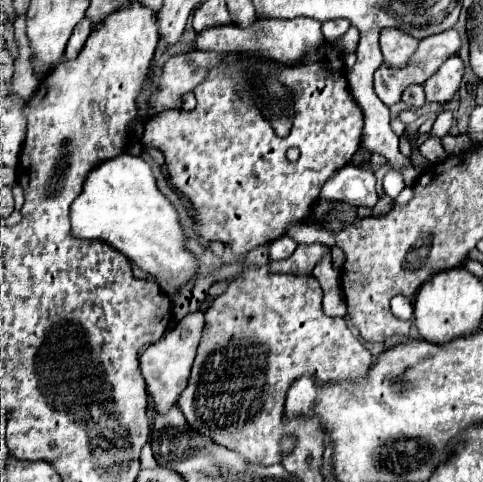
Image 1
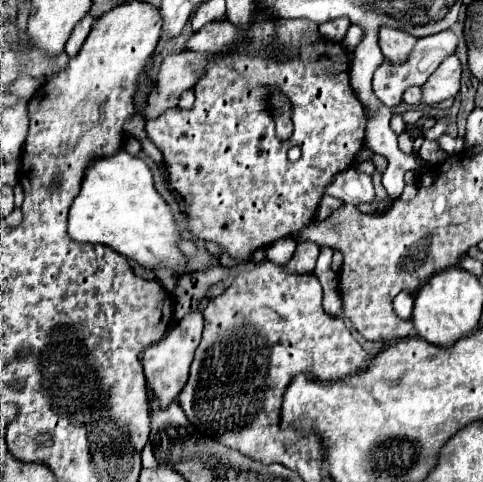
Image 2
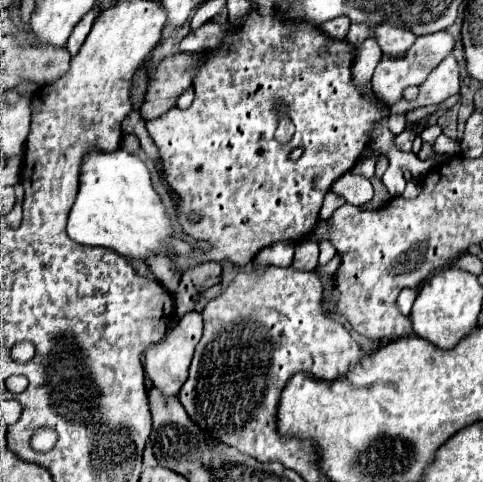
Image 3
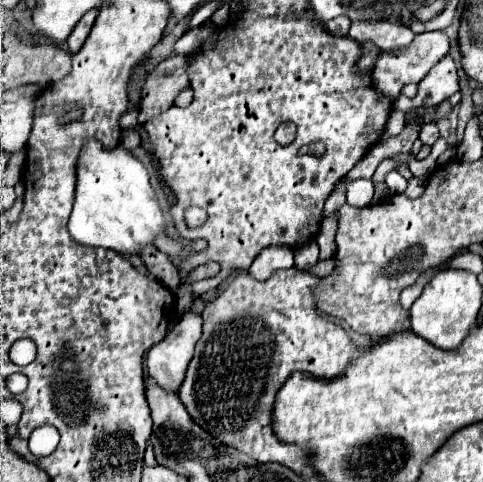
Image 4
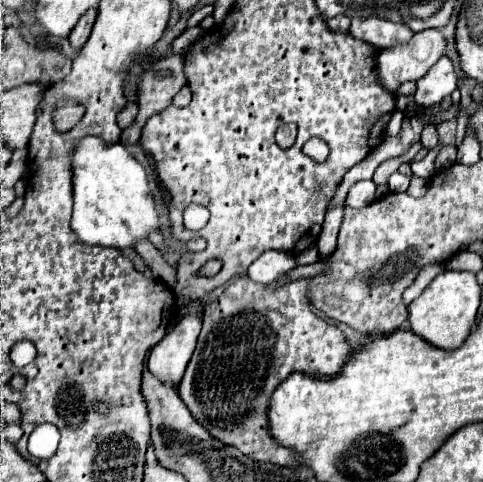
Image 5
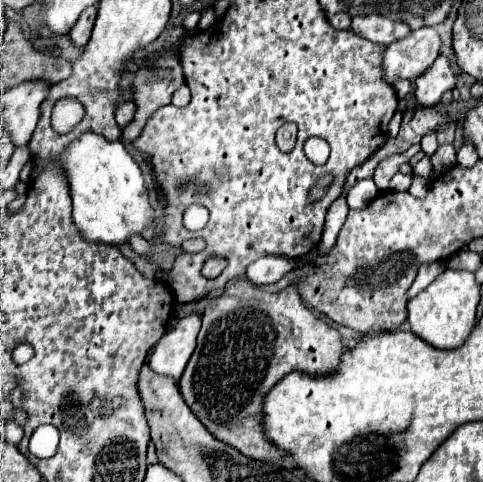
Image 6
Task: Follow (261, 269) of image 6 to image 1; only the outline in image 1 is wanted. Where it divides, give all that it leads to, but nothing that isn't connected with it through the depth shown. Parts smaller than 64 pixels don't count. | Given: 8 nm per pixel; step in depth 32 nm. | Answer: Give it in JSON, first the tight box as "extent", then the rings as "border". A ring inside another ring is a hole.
{"extent":[270,236,298,260],"border":[[[282,236],[282,238],[274,240],[270,244],[270,260],[284,260],[284,258],[292,256],[292,252],[296,250],[296,246],[298,244],[292,238],[288,238],[288,236]]]}

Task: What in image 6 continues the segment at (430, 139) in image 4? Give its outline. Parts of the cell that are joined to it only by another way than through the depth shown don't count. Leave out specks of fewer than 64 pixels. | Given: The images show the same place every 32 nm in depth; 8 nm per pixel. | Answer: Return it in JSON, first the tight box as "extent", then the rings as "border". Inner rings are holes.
{"extent":[420,132,438,154],"border":[[[426,132],[426,134],[424,134],[424,138],[422,138],[422,142],[420,142],[420,146],[422,146],[422,150],[424,150],[426,154],[434,154],[434,152],[436,152],[436,148],[438,148],[436,132]]]}

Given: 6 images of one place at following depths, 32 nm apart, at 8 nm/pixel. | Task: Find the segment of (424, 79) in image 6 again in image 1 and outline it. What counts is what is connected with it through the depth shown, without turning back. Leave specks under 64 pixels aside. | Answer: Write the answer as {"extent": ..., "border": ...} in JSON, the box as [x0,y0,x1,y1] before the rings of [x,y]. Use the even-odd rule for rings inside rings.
{"extent":[426,54,464,102],"border":[[[456,54],[448,58],[442,68],[426,80],[426,100],[428,102],[446,102],[454,96],[454,92],[460,86],[460,80],[464,76],[464,62]]]}

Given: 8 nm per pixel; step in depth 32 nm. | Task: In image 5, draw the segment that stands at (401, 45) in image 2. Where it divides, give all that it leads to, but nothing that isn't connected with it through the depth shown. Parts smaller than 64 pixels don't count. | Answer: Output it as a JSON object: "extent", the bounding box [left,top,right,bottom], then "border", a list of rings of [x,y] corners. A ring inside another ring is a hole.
{"extent":[350,18,414,50],"border":[[[354,18],[350,26],[350,36],[370,42],[380,50],[386,50],[390,46],[408,42],[414,36],[414,32],[406,24],[394,24],[382,18]]]}

